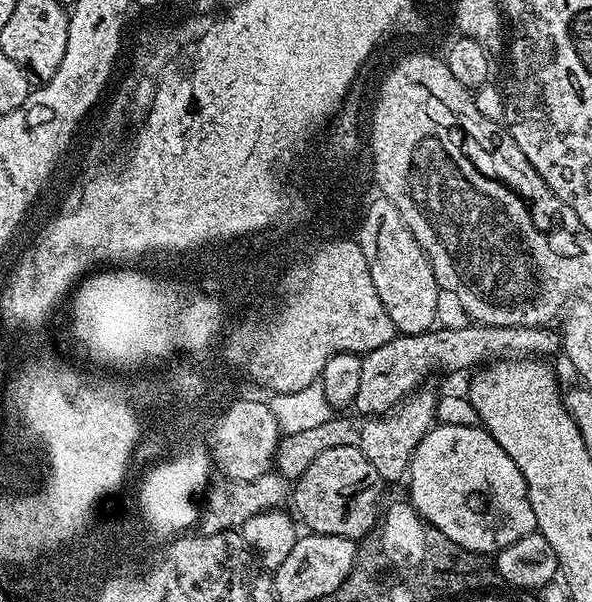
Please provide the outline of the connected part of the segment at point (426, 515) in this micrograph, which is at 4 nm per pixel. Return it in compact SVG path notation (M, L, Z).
M433 425L418 443L406 477L409 482L412 480L410 504L420 516L438 527L446 539L471 553L495 555L510 547L510 543L537 532L522 471L480 425Z

